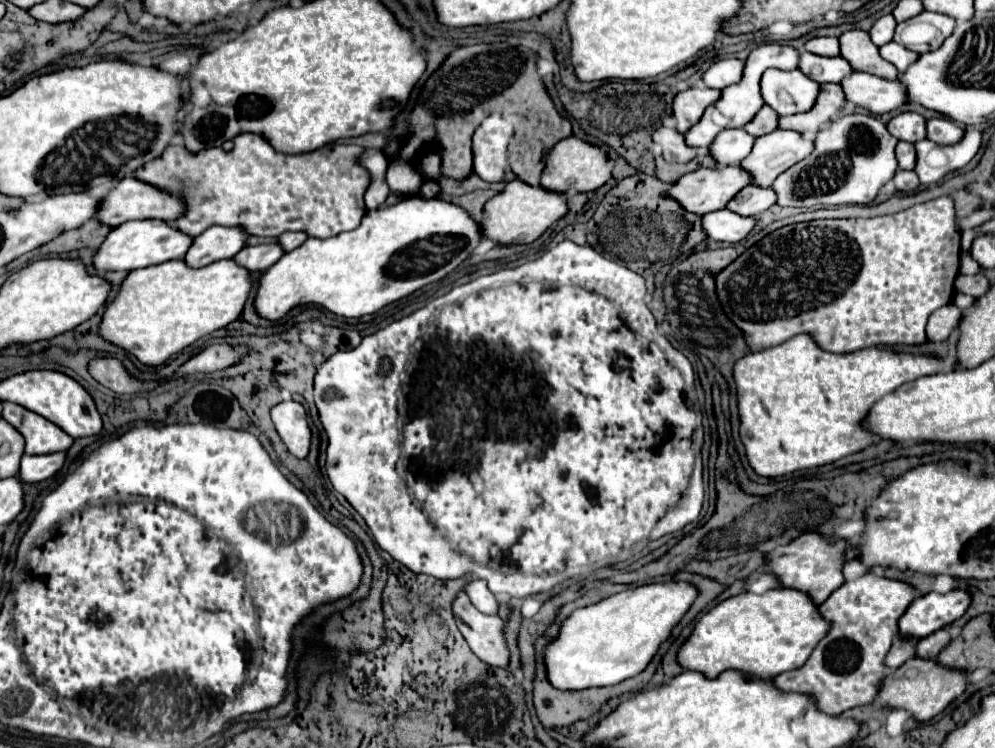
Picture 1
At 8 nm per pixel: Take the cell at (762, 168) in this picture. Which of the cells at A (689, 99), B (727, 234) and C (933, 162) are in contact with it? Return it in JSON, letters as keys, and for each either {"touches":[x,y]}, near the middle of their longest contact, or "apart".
{"A":"apart","B":"apart","C":"apart"}

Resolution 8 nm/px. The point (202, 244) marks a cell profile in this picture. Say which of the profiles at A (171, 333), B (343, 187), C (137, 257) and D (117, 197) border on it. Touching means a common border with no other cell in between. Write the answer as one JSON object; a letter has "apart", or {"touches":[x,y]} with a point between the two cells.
{"A":{"touches":[205,265]},"B":{"touches":[226,226]},"C":{"touches":[189,248]},"D":"apart"}

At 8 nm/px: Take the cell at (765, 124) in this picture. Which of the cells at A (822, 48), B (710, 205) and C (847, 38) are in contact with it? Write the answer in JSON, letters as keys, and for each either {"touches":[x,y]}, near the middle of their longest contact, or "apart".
{"A":"apart","B":"apart","C":"apart"}

